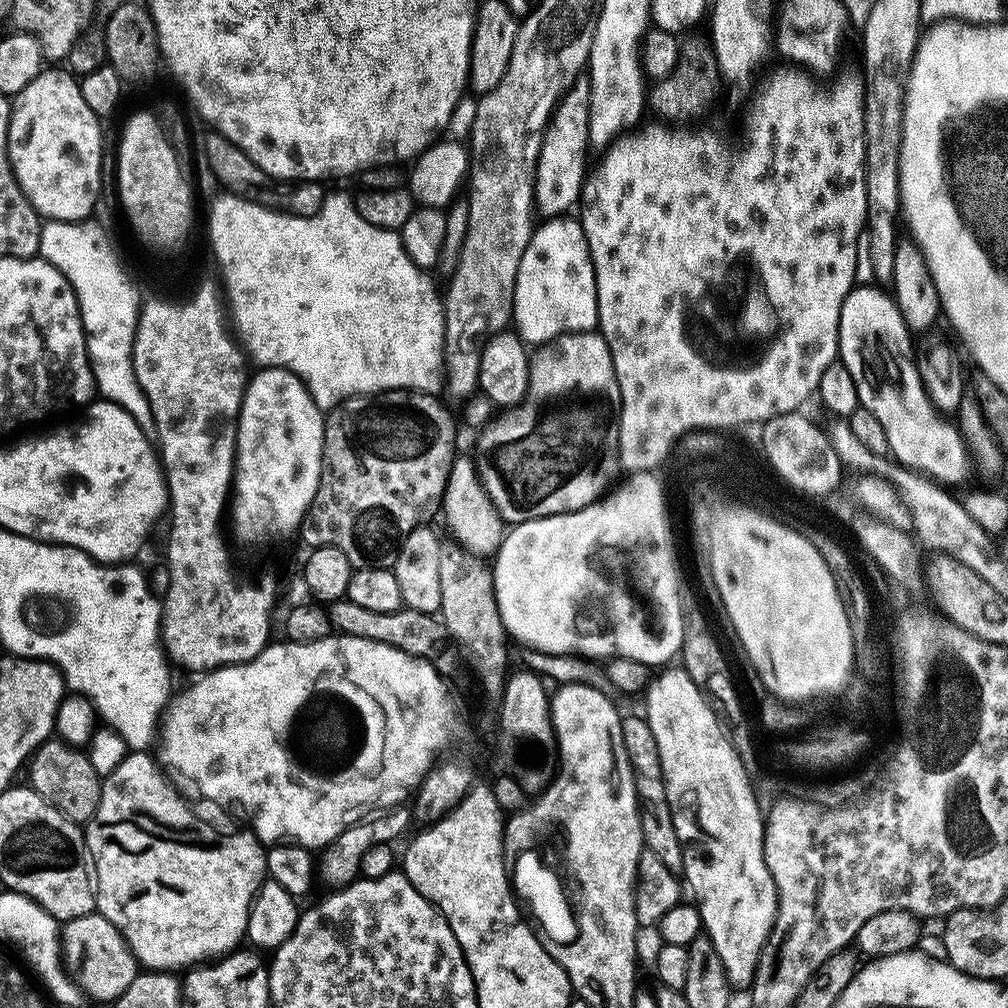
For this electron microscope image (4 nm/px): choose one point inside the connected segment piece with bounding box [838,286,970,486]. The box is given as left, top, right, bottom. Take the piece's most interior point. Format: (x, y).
(874, 345)

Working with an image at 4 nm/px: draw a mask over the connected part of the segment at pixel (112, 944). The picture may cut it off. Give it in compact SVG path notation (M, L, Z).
M99 911L88 916L67 921L62 928L62 950L67 961L80 967L78 982L85 993L96 1000L115 1002L134 982L138 971L138 961L130 951L124 936Z

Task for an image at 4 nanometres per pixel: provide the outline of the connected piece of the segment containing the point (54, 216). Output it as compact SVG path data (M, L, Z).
M52 66L42 70L11 101L12 117L8 123L8 161L32 207L48 220L87 221L100 196L100 163L104 160L104 140L100 137L101 117L86 106L77 77L71 71L59 72Z

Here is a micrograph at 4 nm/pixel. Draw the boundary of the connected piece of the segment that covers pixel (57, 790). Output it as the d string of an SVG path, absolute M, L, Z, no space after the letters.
M49 738L32 753L27 768L27 783L47 804L54 805L70 820L77 822L91 820L100 801L102 776L94 770L87 751L67 744L60 738Z

